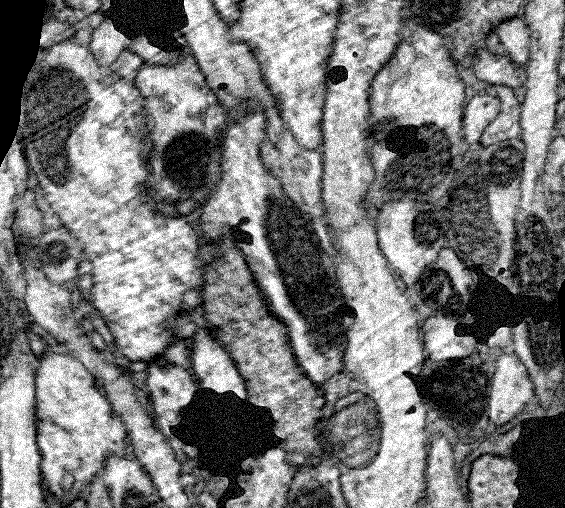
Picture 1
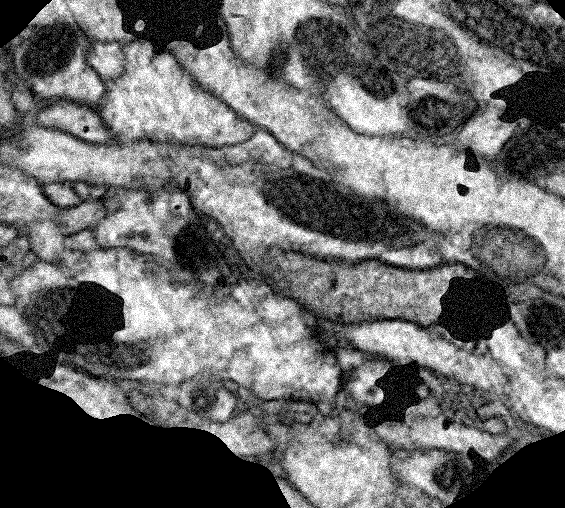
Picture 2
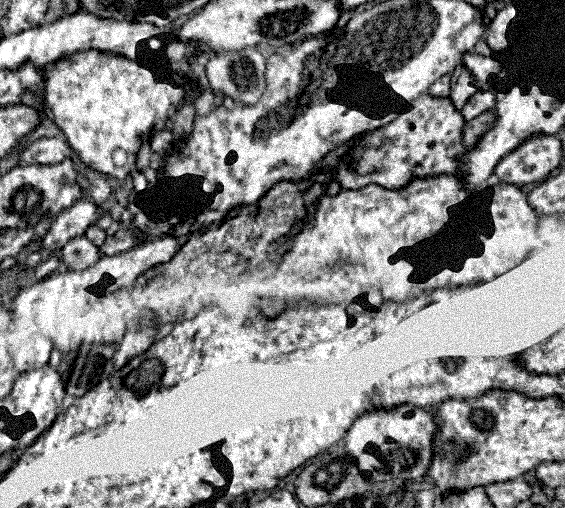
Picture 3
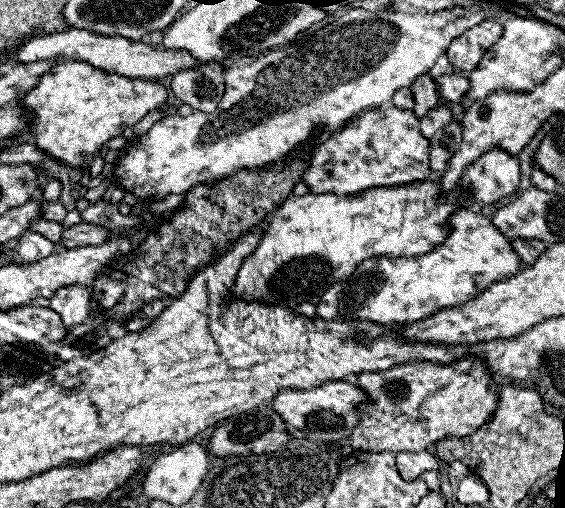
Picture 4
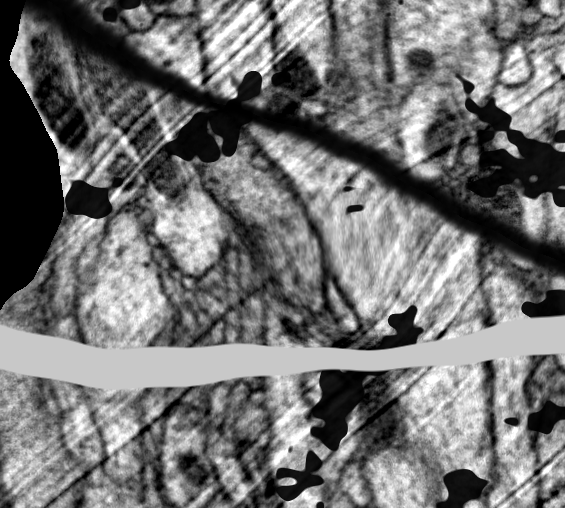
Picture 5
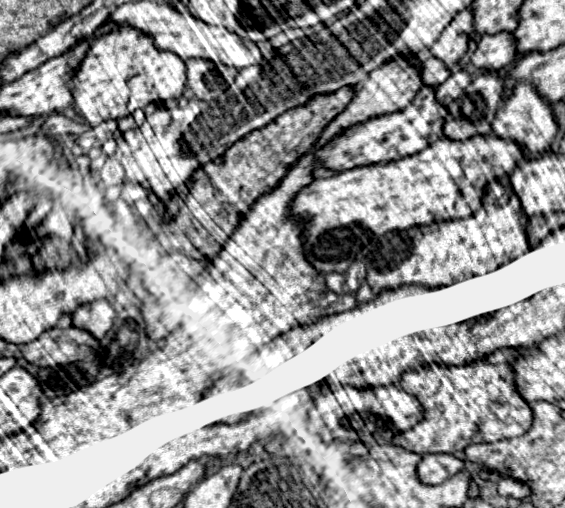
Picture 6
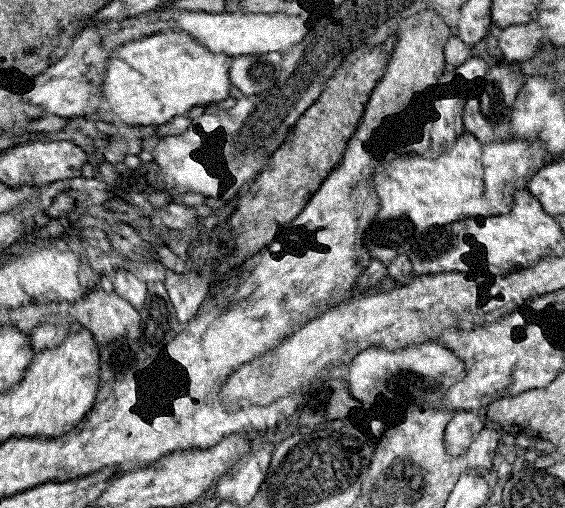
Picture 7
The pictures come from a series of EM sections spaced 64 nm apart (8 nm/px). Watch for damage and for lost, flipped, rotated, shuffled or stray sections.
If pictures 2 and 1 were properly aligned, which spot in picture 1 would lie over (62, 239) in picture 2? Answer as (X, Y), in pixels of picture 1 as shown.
(119, 46)

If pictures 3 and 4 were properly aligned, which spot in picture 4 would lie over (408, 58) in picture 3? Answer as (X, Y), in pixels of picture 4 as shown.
(366, 68)

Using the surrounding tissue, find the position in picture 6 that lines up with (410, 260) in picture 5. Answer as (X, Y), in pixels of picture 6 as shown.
(203, 377)

